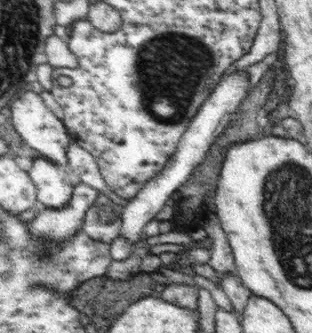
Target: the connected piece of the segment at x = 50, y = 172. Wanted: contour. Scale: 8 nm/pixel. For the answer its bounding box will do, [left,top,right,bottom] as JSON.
[27,158,76,209]

